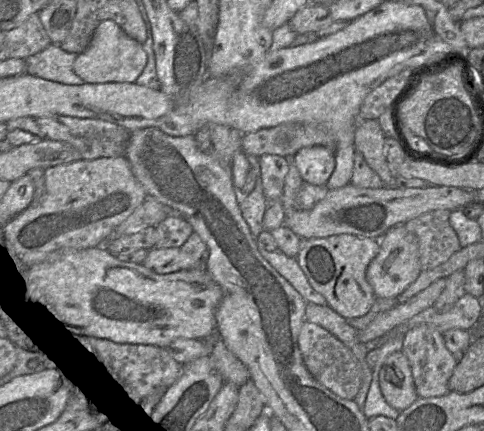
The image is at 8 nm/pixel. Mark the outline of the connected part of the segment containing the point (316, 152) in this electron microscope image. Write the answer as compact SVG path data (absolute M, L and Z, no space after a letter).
M320 145L305 147L293 156L293 162L304 182L325 185L335 169L335 151Z

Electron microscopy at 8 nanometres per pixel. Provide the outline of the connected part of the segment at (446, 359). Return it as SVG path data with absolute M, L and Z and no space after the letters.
M427 324L412 327L402 338L401 351L409 361L416 392L420 398L443 396L450 391L449 380L458 364L459 357L454 356L447 349L443 333Z

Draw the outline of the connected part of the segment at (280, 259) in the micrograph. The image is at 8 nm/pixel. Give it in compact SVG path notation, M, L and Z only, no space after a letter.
M257 243L257 246L264 259L292 285L306 303L327 305L323 295L311 286L295 257L289 257L278 249L267 251L259 243Z

